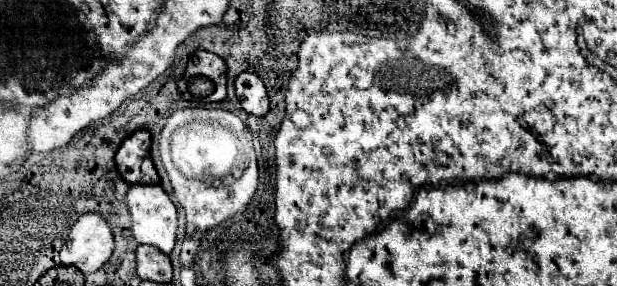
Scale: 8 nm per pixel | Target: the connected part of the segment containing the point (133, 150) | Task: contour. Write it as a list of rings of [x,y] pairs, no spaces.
[[[137,129],[133,135],[129,135],[117,155],[117,171],[127,183],[159,183],[159,175],[153,167],[151,155],[151,135],[147,129]]]

